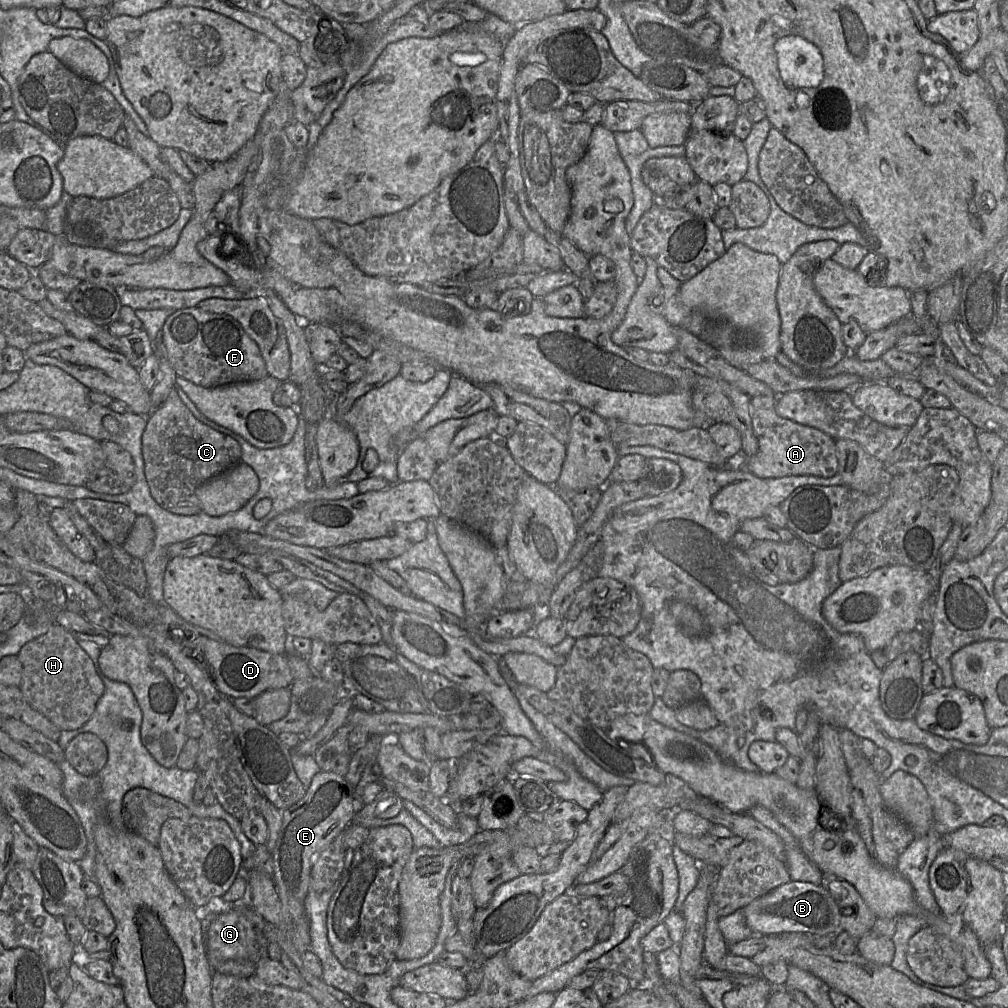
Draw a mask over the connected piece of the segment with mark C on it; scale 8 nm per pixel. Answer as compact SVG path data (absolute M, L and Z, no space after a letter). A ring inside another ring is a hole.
M175 387L164 403L147 416L142 435L144 471L153 499L177 515L202 512L196 497L197 487L241 462L240 444L197 420L182 403Z

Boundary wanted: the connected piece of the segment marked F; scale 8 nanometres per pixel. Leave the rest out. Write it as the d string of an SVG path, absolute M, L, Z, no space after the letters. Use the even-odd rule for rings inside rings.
M197 307L178 310L166 319L162 338L177 376L198 386L214 388L269 376L257 344L230 316L208 313Z

